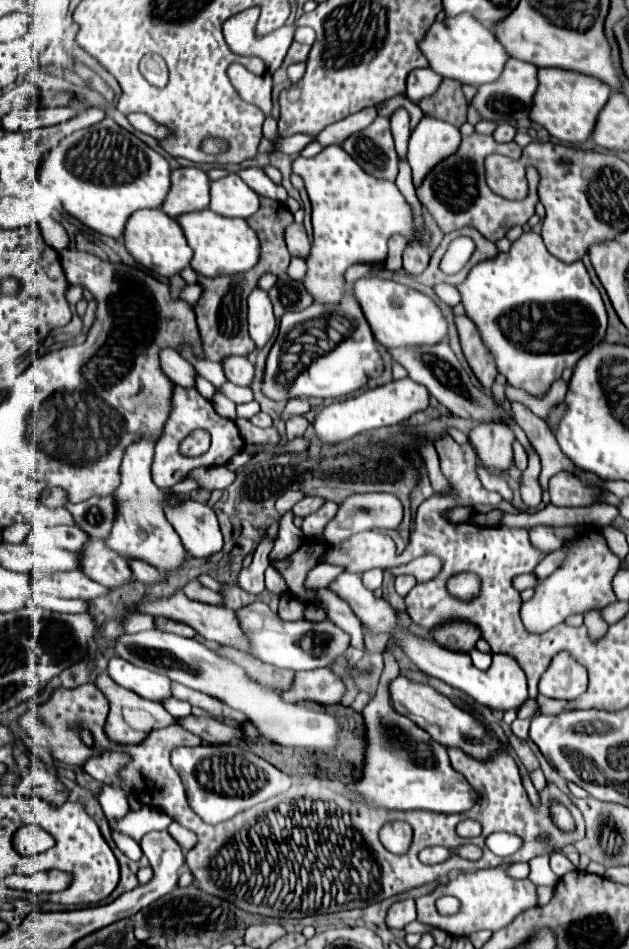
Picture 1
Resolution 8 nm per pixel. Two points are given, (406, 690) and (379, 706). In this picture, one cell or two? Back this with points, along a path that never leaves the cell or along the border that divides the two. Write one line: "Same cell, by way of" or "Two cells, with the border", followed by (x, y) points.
Two cells, with the border (402, 673), (388, 687), (392, 707), (399, 714), (413, 720), (417, 726), (428, 732), (439, 744), (446, 747)

